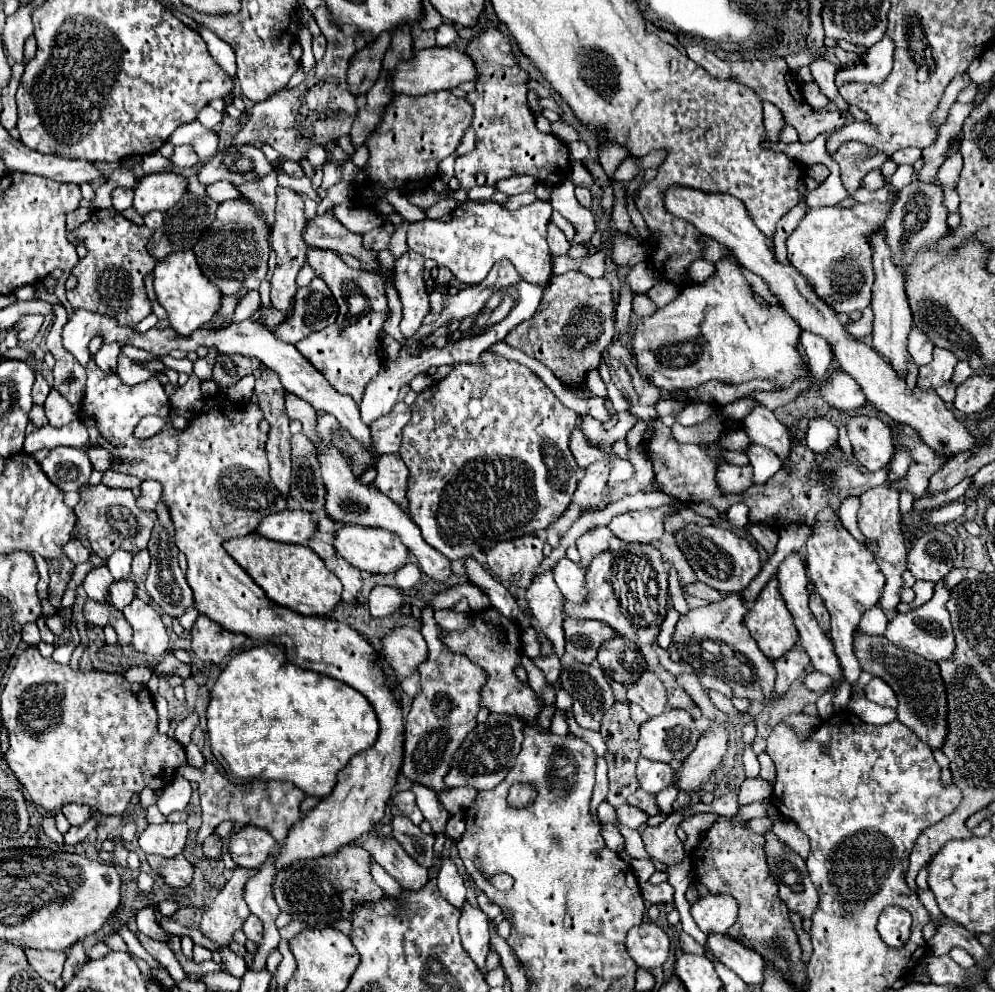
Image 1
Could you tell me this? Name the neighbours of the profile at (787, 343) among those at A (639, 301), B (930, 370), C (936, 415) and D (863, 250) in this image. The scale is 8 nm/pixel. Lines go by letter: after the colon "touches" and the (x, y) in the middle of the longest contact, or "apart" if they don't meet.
A: touches (647, 316)
B: apart
C: touches (791, 317)
D: apart

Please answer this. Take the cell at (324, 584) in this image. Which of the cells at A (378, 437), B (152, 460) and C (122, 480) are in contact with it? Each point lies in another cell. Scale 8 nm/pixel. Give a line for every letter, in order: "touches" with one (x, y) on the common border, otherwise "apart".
A: apart
B: touches (257, 583)
C: apart

